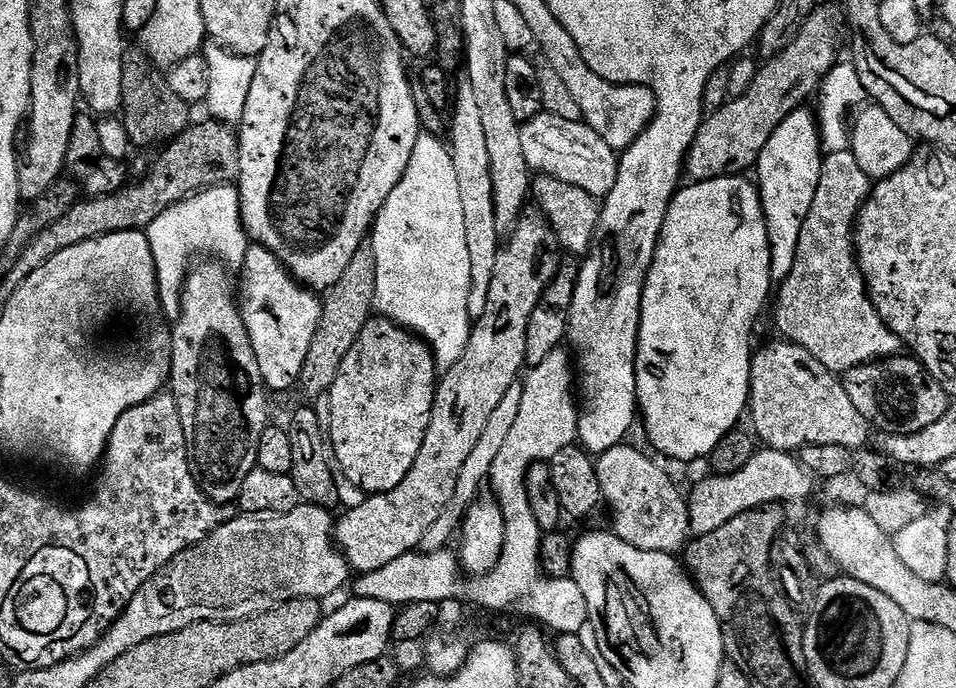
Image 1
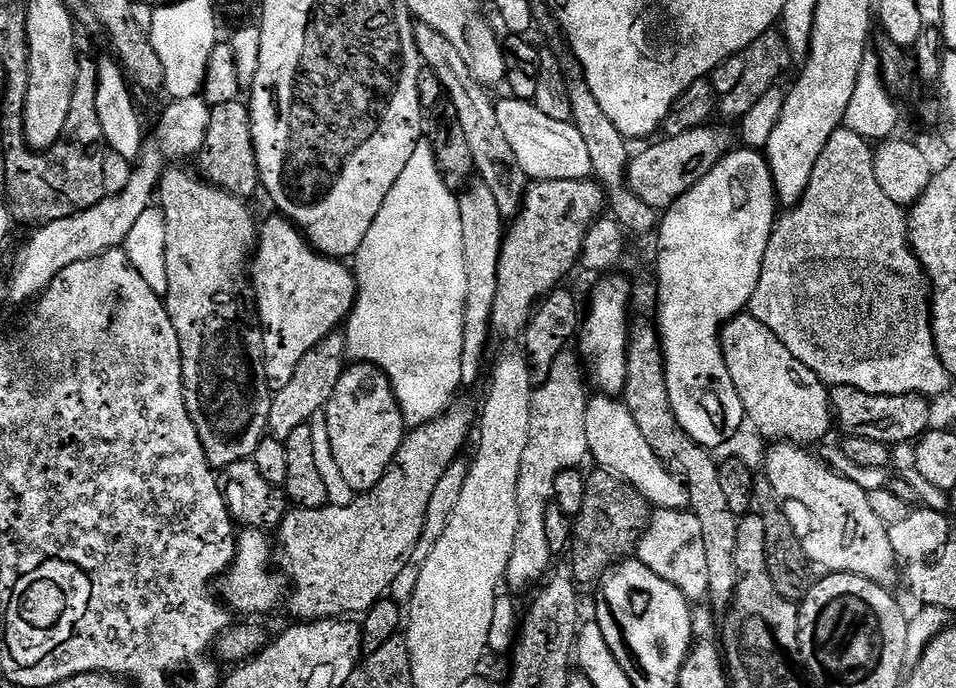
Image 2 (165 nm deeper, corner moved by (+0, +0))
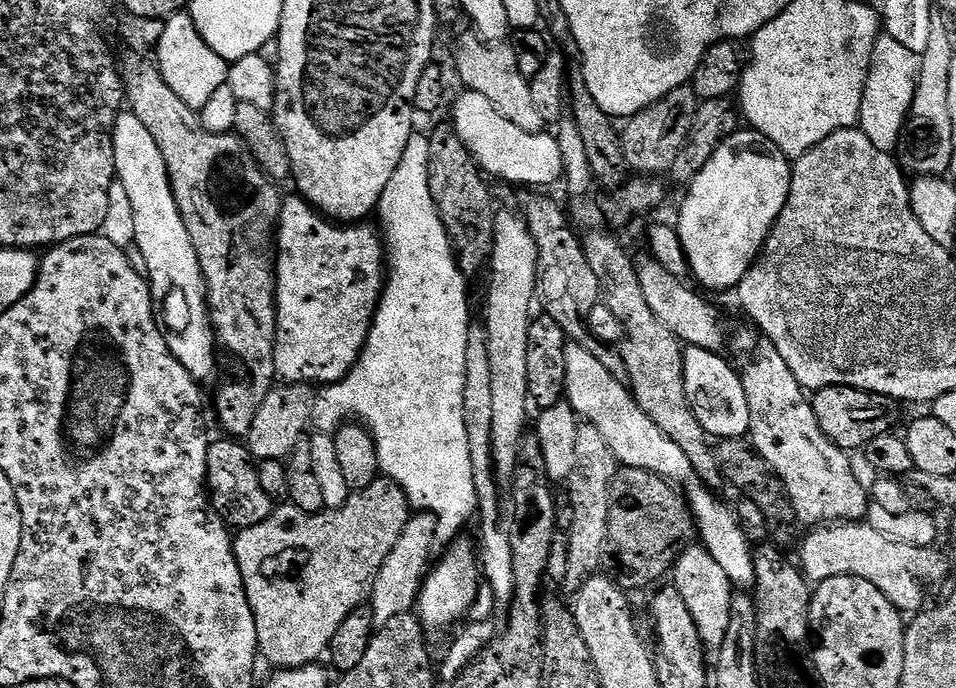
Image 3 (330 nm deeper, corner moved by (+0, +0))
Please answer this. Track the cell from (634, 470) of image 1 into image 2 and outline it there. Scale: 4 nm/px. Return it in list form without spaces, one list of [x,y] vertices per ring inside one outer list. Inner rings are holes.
[[[662,508],[653,511],[634,556],[641,564],[654,570],[658,578],[670,582],[670,586],[678,586],[688,601],[707,601],[710,570],[706,570],[706,545],[702,542],[702,526],[698,526],[698,518],[690,510]]]

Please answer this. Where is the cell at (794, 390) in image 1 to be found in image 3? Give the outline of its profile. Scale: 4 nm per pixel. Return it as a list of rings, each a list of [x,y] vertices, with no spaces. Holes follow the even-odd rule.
[[[646,258],[644,261],[641,259],[637,263],[636,273],[650,310],[658,314],[658,322],[662,322],[662,326],[666,326],[666,330],[673,332],[681,342],[717,354],[723,353],[727,344],[729,347],[730,332],[724,329],[724,320],[720,317],[719,310],[704,297],[699,296],[702,295],[699,291],[691,292],[681,277],[670,274],[666,266],[662,266],[653,258]]]

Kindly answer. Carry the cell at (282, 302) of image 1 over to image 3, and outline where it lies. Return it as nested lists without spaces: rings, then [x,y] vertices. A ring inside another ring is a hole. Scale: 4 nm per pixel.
[[[289,195],[285,199],[280,211],[280,226],[276,233],[276,349],[274,350],[274,366],[277,377],[285,384],[310,384],[313,386],[327,386],[337,384],[358,362],[362,350],[368,341],[372,329],[372,319],[376,317],[376,310],[380,306],[380,295],[384,292],[386,283],[386,245],[368,222],[348,222],[341,226],[327,216],[316,211],[303,196]]]

